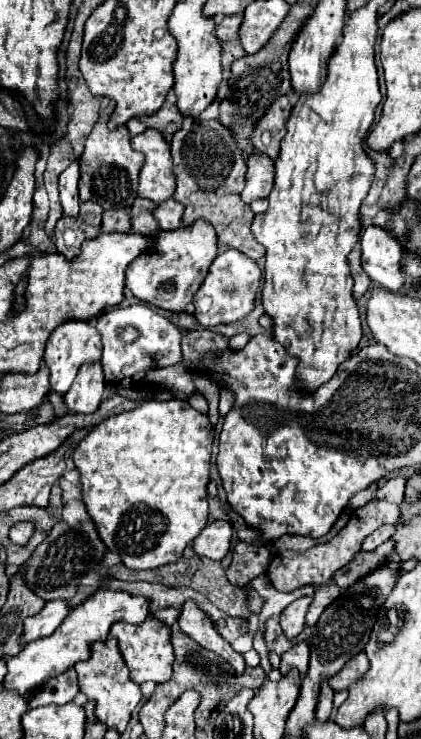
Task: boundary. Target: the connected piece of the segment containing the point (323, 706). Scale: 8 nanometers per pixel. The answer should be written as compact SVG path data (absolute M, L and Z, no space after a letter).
M325 682L323 686L321 686L321 694L319 694L319 706L317 706L317 720L319 722L325 722L325 720L329 720L331 718L331 712L333 712L333 690L331 690L331 686Z

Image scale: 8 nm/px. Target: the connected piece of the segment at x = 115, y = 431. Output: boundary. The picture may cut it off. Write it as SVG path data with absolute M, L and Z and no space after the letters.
M167 400L167 402L147 402L143 406L139 406L137 410L129 410L125 414L117 414L113 418L107 418L105 422L97 424L75 448L73 460L77 470L81 472L81 486L83 486L83 500L87 504L87 510L95 522L95 528L101 536L101 540L105 542L105 546L119 554L123 564L131 570L151 570L157 566L165 566L165 564L173 564L177 562L177 558L181 558L185 546L189 546L197 534L205 528L207 524L207 514L209 514L209 506L207 506L207 484L209 484L209 470L211 470L211 458L213 458L213 440L217 438L217 430L211 424L207 414L197 412L193 406L189 406L187 402L181 400Z

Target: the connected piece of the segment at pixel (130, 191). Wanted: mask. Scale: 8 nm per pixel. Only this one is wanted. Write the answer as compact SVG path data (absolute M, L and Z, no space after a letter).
M101 110L99 122L93 126L91 134L87 136L85 150L81 154L81 180L79 180L79 196L81 200L93 200L103 210L111 208L125 208L131 206L137 198L137 174L145 164L145 156L137 154L131 148L131 134L129 130L109 130L107 128L107 114Z

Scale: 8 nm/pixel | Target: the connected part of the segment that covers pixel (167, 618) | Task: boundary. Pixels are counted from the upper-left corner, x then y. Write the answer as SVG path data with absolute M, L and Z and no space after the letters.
M169 606L167 608L163 608L157 610L156 612L153 612L152 615L155 618L161 618L163 622L167 622L167 624L171 626L171 624L173 624L173 622L175 622L175 620L179 618L179 612L181 612L181 610L177 610L175 606Z

